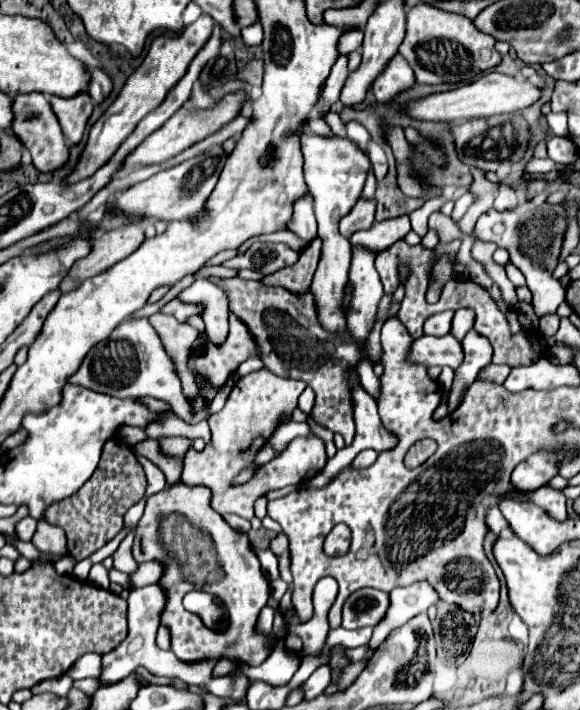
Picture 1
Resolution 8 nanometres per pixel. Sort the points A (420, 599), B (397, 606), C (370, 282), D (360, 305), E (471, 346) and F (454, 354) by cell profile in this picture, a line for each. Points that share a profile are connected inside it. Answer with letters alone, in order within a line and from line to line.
A B
C D
E
F

